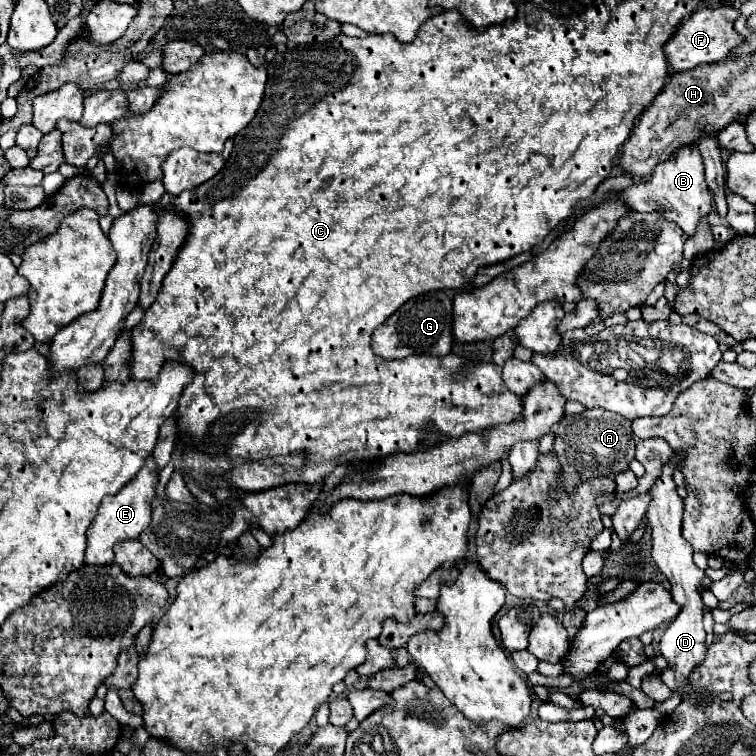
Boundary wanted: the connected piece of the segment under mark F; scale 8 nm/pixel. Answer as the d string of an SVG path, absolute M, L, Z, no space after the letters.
M722 6L718 10L710 10L710 8L702 8L696 10L680 28L678 32L664 44L664 52L668 58L668 64L676 70L676 72L684 72L684 70L692 70L704 62L718 62L722 58L728 56L730 50L734 50L736 46L742 44L744 36L740 36L734 30L734 20L738 18L738 10L734 6Z

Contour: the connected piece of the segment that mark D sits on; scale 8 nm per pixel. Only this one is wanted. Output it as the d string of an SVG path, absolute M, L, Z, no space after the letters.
M674 456L670 460L670 464L666 464L662 468L662 476L654 482L654 486L650 488L652 494L652 502L650 508L646 512L648 520L650 520L650 528L652 528L652 558L656 562L656 566L660 568L662 574L666 574L666 578L670 580L670 592L676 598L676 604L682 606L680 614L670 622L670 626L666 628L662 640L660 640L660 652L662 656L668 660L668 668L660 674L662 682L674 690L674 688L682 688L684 696L692 690L688 684L688 676L694 670L694 666L698 666L704 660L706 654L706 630L702 626L702 612L704 612L704 602L700 596L700 582L704 578L704 570L700 570L694 560L692 560L692 546L684 540L680 524L682 524L682 514L684 514L684 502L682 498L676 494L676 482L672 480L672 474L678 470L678 458Z

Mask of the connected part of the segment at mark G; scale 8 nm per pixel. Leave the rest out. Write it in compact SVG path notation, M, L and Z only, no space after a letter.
M442 290L408 300L374 332L372 348L386 360L402 360L412 354L448 354L452 348L452 300Z

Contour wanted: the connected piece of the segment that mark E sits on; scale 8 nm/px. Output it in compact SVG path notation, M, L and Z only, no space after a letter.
M148 456L148 462L140 468L140 474L124 486L114 496L104 498L100 502L100 510L88 528L88 548L86 548L86 564L110 564L114 562L114 544L120 540L130 540L138 538L142 530L148 528L150 516L152 516L152 500L156 498L156 486L158 486L158 472L156 472L156 462L152 462L152 456Z

